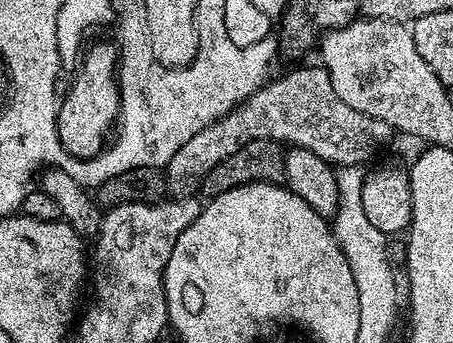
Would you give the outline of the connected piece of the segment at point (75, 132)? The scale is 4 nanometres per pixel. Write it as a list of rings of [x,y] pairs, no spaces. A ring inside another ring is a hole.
[[[100,40],[94,43],[88,50],[86,48],[82,56],[82,64],[84,62],[84,66],[77,74],[68,94],[66,95],[65,93],[63,95],[63,98],[59,101],[58,112],[57,112],[57,135],[60,136],[61,146],[65,148],[65,150],[74,158],[78,158],[78,159],[94,158],[95,155],[101,153],[102,150],[105,149],[106,146],[106,143],[104,143],[104,140],[106,138],[105,134],[109,130],[111,125],[112,125],[111,128],[115,125],[115,122],[117,121],[117,118],[121,113],[121,94],[119,92],[119,86],[117,80],[117,65],[118,65],[119,57],[120,57],[120,50],[116,42],[114,44],[108,40]]]

